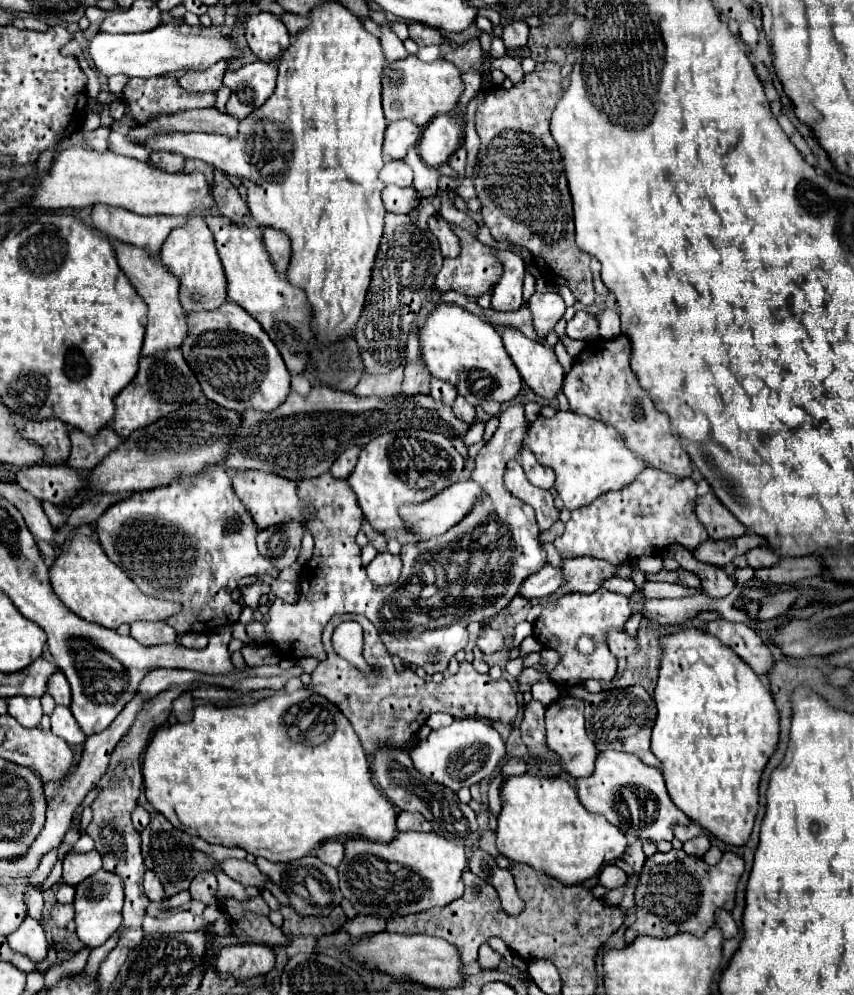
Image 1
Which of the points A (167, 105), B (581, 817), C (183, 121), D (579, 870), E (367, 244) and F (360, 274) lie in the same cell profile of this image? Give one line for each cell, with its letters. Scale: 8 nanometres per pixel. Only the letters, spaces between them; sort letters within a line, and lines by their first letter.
A
B D
C
E F

